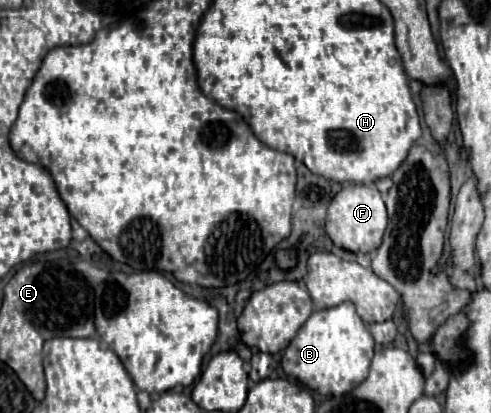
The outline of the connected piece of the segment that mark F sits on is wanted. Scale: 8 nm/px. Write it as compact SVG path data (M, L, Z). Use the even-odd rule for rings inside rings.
M346 184L342 190L332 198L326 216L326 234L332 242L350 252L372 252L380 246L382 234L386 230L386 206L382 194L376 190L374 184Z

